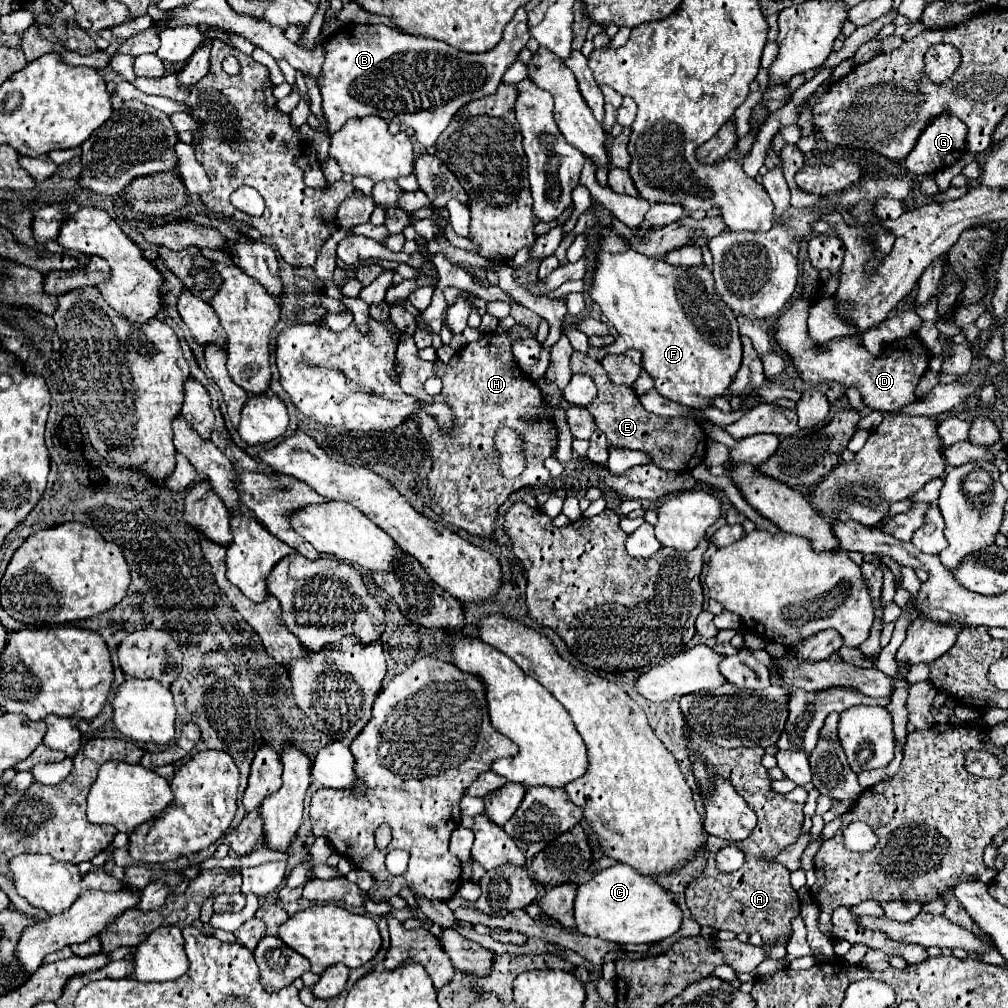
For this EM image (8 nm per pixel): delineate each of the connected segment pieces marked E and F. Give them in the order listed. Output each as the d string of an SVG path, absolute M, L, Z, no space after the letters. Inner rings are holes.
M574 352L572 360L570 360L570 366L572 366L572 372L582 372L582 374L592 376L596 386L598 386L598 396L586 408L594 416L598 430L602 430L606 434L608 448L626 448L626 450L644 452L644 454L652 456L652 464L656 464L658 468L664 468L664 470L672 470L672 472L690 472L694 466L698 466L704 460L706 432L694 420L688 420L688 418L662 418L662 416L656 416L652 412L646 412L646 408L640 404L636 392L630 386L612 384L612 380L608 380L608 374L604 372L602 364L598 360L594 360L592 356L584 354L584 352Z
M606 232L598 250L598 266L594 272L590 296L596 304L600 304L604 316L610 320L616 332L616 338L608 346L608 352L618 354L628 348L640 350L642 368L654 378L656 390L664 398L690 406L694 410L706 410L712 406L712 400L716 396L724 396L728 392L742 362L738 322L732 310L714 292L712 272L706 266L676 268L666 262L656 262L628 248L620 236Z

